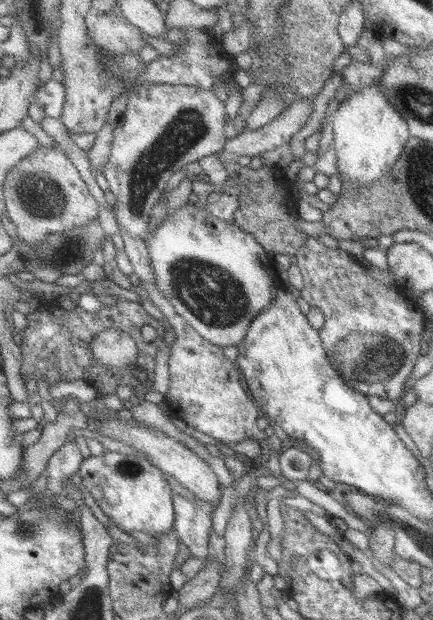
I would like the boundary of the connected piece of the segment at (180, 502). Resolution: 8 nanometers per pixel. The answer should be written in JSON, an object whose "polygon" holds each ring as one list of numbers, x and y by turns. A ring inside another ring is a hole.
{"polygon":[[178,495,172,496,174,536,187,548,187,553,193,558,207,558,208,537,212,521,210,515,215,507,210,503,197,501,191,504]]}

